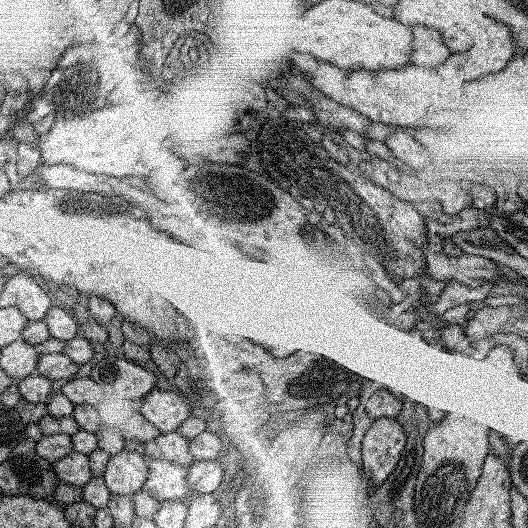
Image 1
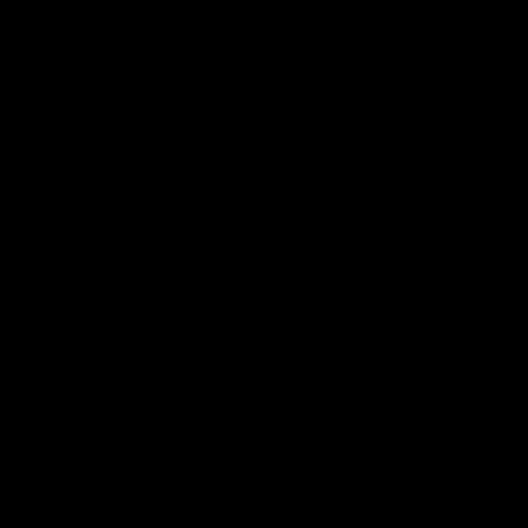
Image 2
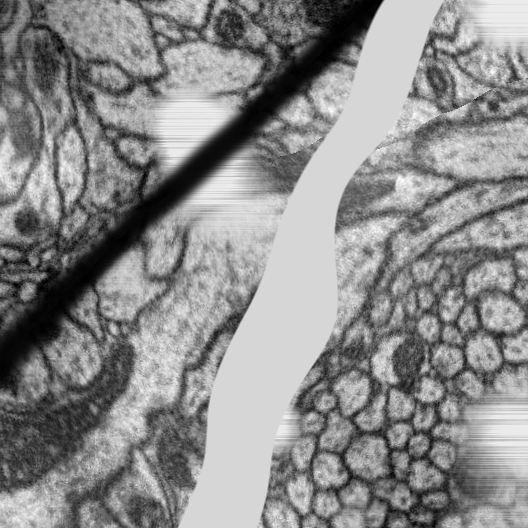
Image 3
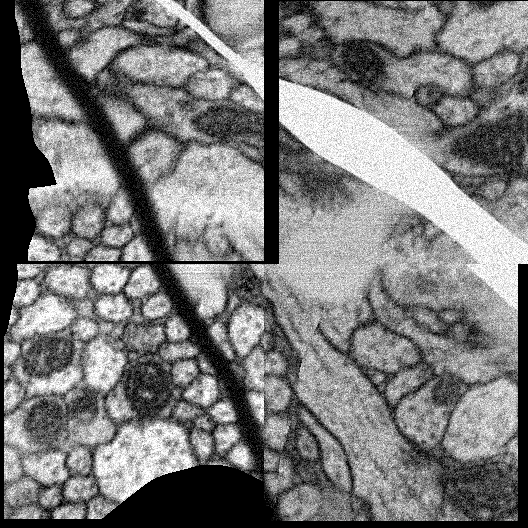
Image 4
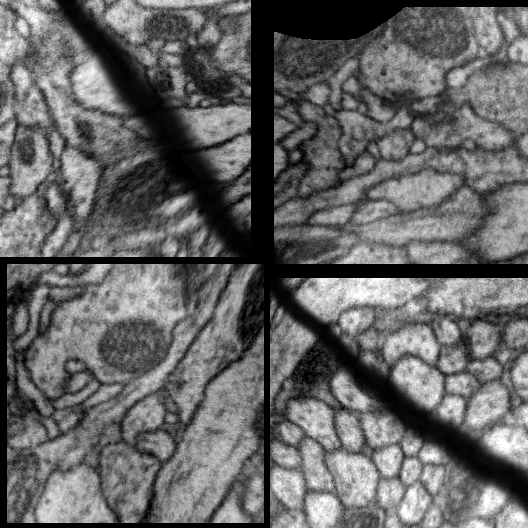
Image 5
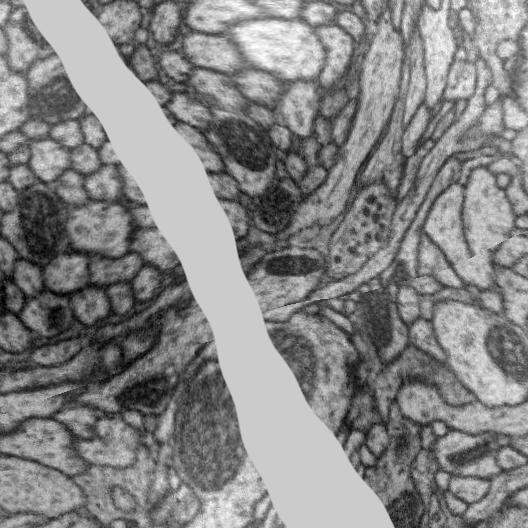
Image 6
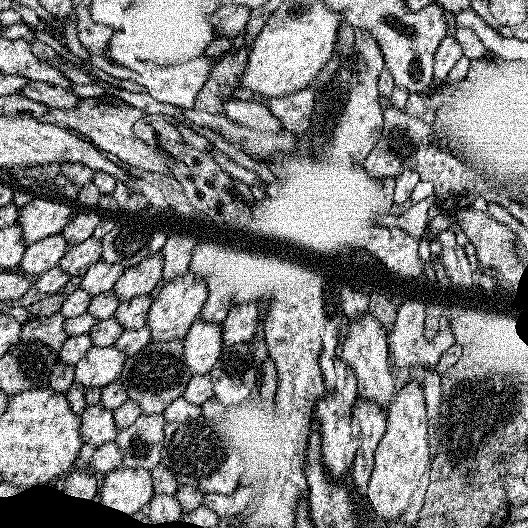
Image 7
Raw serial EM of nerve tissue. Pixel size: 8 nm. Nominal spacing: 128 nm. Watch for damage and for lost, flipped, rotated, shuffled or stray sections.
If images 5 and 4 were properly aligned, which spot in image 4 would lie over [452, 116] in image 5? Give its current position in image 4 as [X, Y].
[86, 0]

